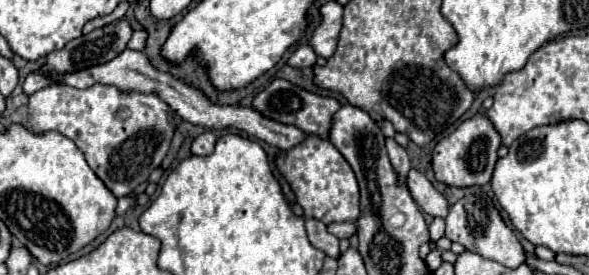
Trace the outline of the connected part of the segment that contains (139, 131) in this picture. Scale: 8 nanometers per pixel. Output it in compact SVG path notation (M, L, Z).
M51 85L45 89L39 89L29 97L29 123L33 131L59 131L71 141L77 143L77 147L83 151L89 167L93 173L107 185L107 189L117 197L129 195L137 185L147 181L151 171L155 171L173 137L173 111L167 103L163 103L157 95L143 95L143 93L123 93L117 87L111 85L93 85L89 89L75 89L69 85Z

